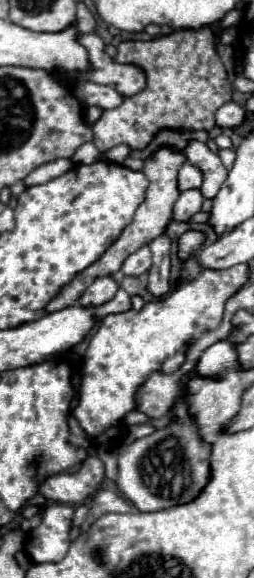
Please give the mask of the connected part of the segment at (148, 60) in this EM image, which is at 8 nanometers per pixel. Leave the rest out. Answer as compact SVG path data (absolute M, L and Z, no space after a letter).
M193 30L189 32L189 40L181 44L181 40L175 38L175 32L171 32L147 42L121 42L117 46L119 52L115 60L139 64L147 72L147 88L141 94L125 98L119 108L105 110L91 126L93 144L101 154L107 154L119 144L143 150L163 126L189 130L211 130L215 126L215 112L231 100L233 86L211 36L203 34L203 40L199 36L201 32Z

